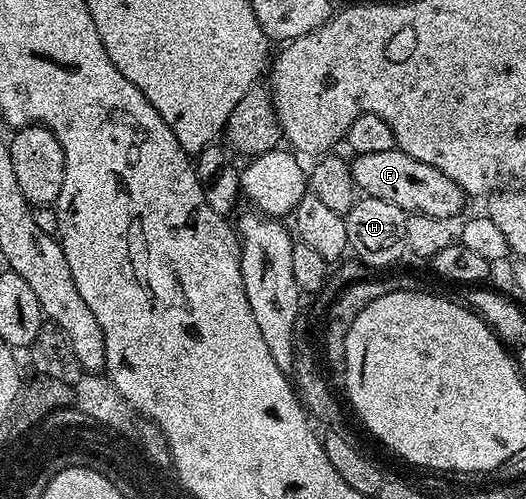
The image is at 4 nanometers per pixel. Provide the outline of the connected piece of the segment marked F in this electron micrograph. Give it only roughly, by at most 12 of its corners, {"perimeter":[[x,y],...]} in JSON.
{"perimeter":[[402,149],[357,155],[364,196],[453,219],[467,194]]}

